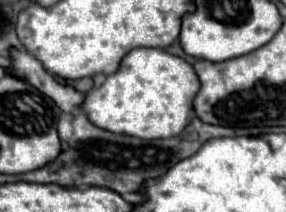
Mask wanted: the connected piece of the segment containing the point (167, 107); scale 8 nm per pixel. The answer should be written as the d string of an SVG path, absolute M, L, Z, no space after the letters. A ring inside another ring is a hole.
M134 48L122 58L120 68L114 74L110 74L102 86L92 88L84 96L82 110L94 126L114 134L128 134L142 140L172 138L186 128L186 122L190 122L192 100L196 92L198 92L198 76L194 74L192 66L186 60L172 56L162 48Z

